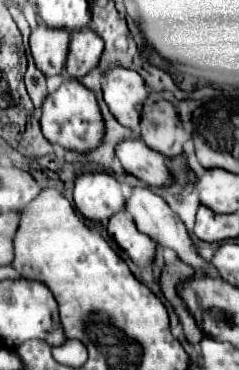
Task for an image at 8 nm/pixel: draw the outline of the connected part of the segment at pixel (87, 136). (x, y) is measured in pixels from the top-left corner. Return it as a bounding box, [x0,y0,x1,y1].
[40,80,104,152]

